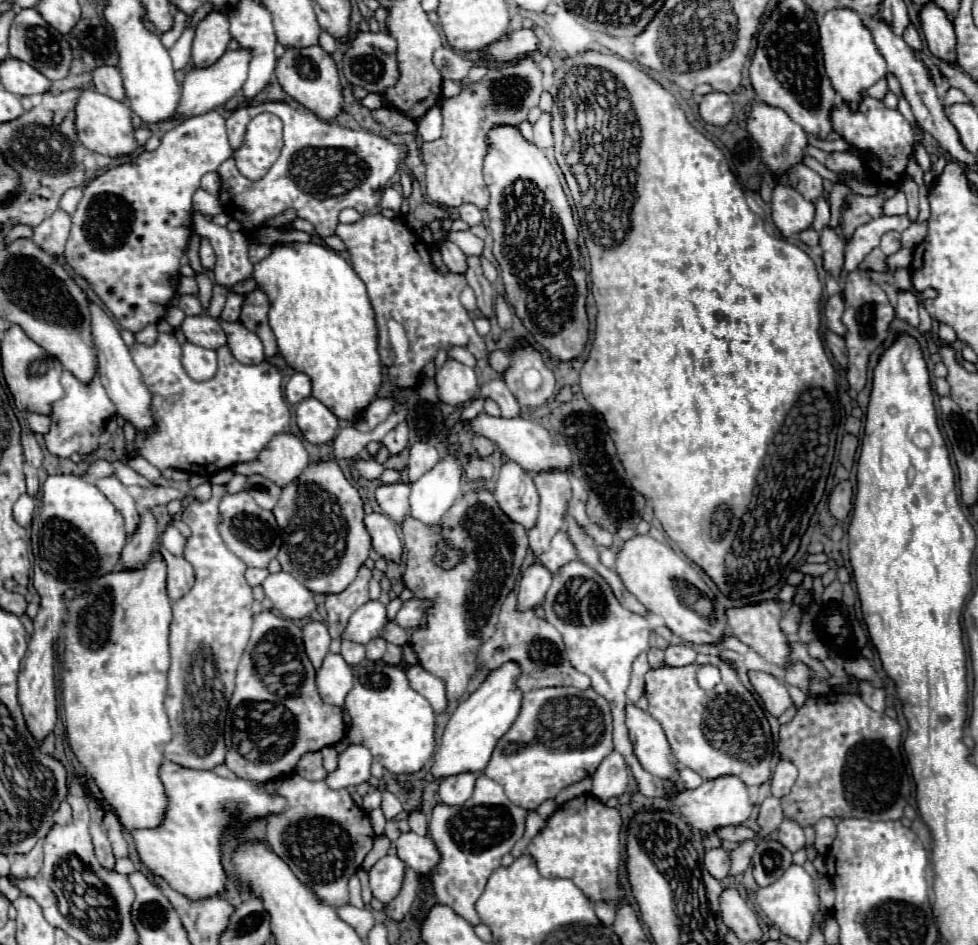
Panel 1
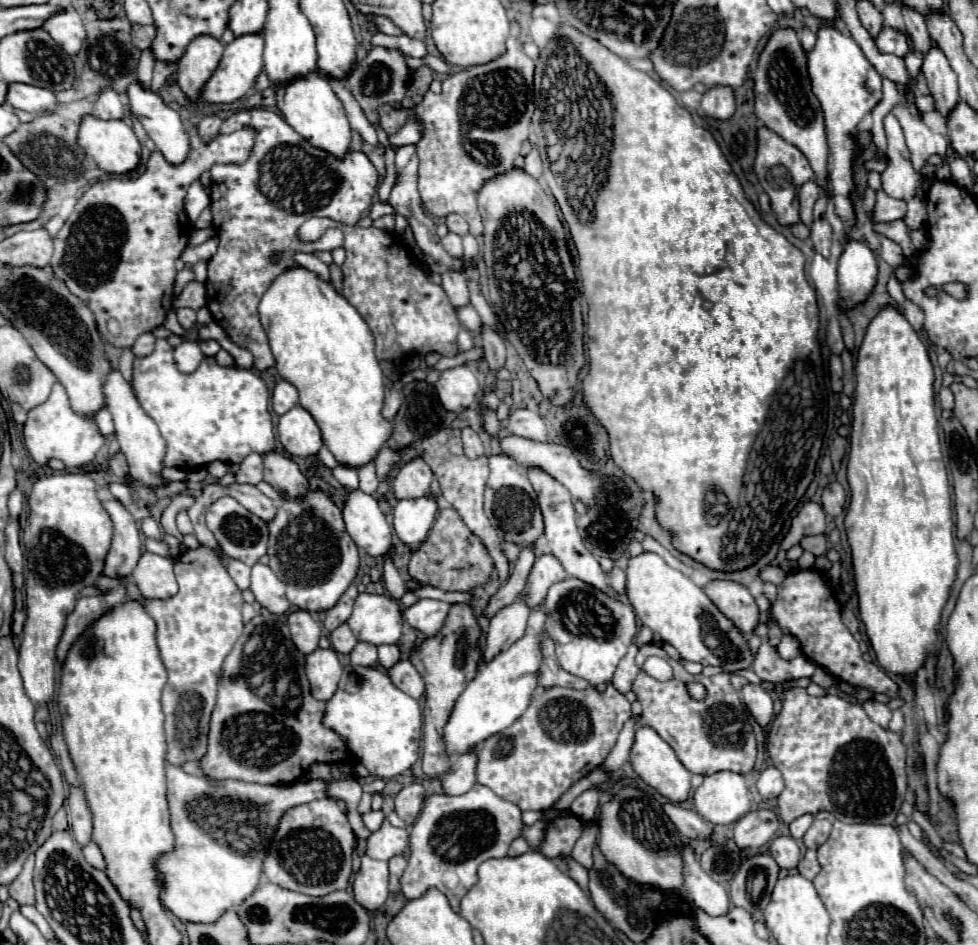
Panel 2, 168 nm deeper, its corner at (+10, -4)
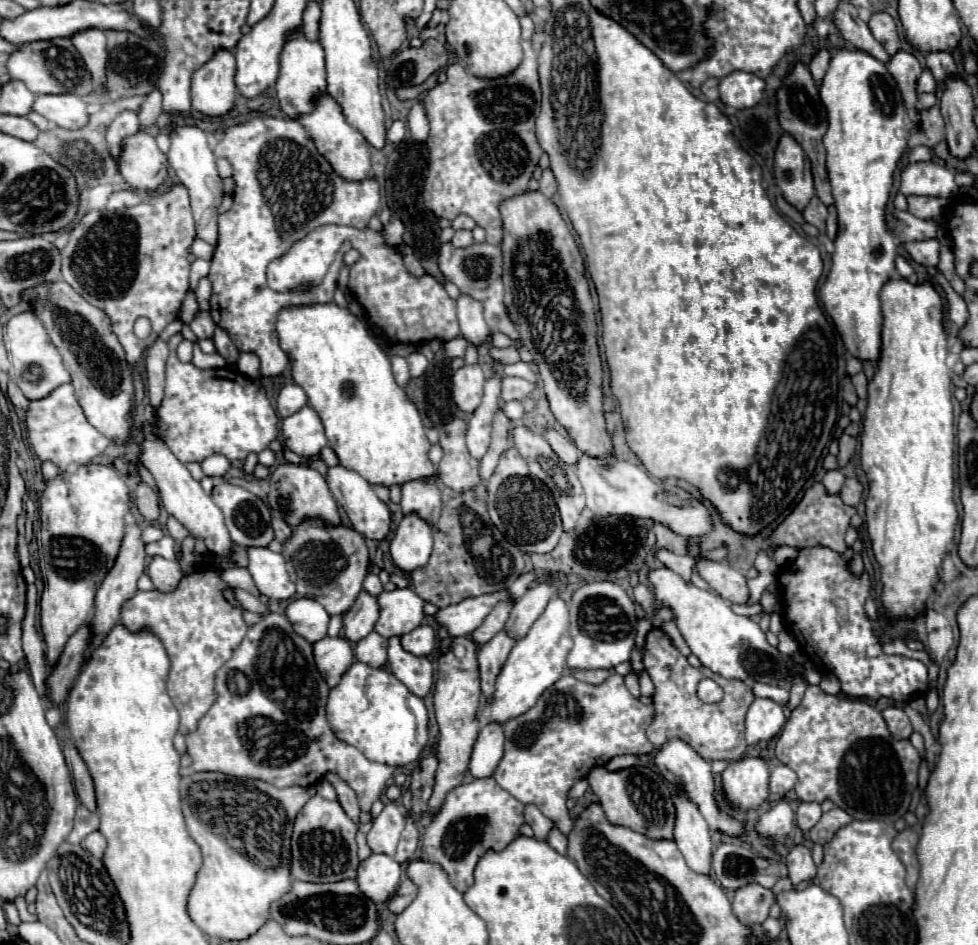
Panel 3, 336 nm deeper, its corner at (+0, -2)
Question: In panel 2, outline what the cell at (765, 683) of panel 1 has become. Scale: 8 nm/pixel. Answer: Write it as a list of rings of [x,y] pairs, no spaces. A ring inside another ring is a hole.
[[[751,683],[741,689],[741,695],[743,695],[743,701],[745,701],[749,713],[755,717],[755,721],[761,727],[767,727],[775,715],[771,695],[761,685],[751,685]]]

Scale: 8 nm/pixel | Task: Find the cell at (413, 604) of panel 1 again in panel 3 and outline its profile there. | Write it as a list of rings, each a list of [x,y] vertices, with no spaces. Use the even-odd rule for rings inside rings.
[[[497,591],[491,595],[467,597],[459,601],[459,605],[447,605],[447,609],[437,609],[433,619],[439,627],[447,629],[449,637],[471,635],[483,623],[483,617],[487,617],[493,605],[505,597],[511,597],[511,595],[505,591]]]

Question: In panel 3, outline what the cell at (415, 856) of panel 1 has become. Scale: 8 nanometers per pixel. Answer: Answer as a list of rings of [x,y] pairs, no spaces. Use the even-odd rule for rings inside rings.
[[[387,803],[385,809],[375,817],[371,831],[367,833],[367,845],[373,853],[395,855],[399,835],[405,825],[405,815],[397,809],[395,803]]]

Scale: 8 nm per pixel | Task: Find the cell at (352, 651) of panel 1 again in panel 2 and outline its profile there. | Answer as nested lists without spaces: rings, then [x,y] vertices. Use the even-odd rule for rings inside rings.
[[[347,623],[339,625],[339,627],[329,635],[329,641],[331,641],[331,647],[333,647],[337,653],[349,653],[349,651],[357,645],[357,637],[353,635],[353,631],[349,629]]]

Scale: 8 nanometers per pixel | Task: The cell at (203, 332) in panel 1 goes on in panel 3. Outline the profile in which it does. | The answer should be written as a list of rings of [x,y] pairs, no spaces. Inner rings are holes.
[[[221,327],[215,329],[215,347],[217,347],[217,353],[223,355],[231,367],[235,367],[237,357],[239,357],[239,349],[235,347],[235,343],[227,335],[227,331]]]

